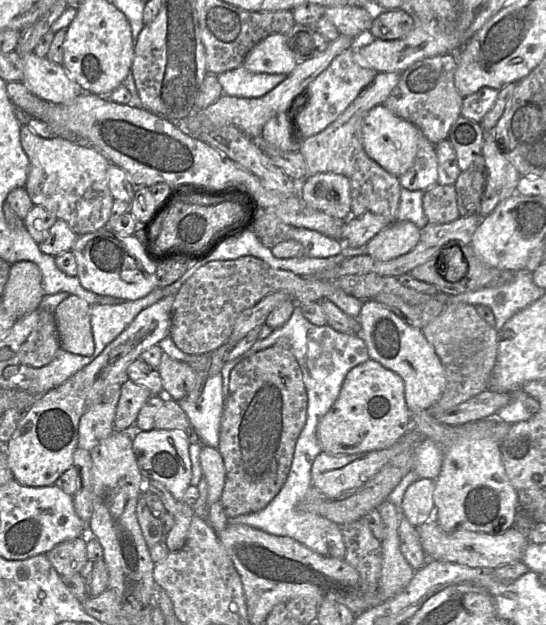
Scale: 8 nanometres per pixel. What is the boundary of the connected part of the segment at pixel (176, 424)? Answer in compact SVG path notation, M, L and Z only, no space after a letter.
M164 396L164 404L155 415L154 429L176 430L186 437L189 444L199 441L179 403L166 396Z

